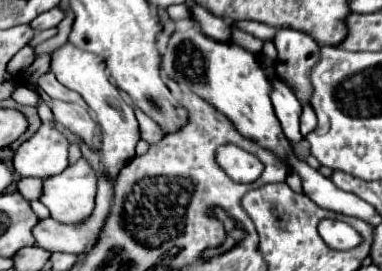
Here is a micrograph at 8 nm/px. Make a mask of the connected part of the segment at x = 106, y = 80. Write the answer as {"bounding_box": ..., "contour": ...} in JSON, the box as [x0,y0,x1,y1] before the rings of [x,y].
{"bounding_box":[52,43,140,179],"contour":[[[66,43],[62,49],[58,49],[52,55],[52,73],[60,83],[64,83],[68,89],[78,91],[86,105],[94,111],[96,121],[102,129],[102,161],[104,161],[104,173],[112,179],[118,175],[118,171],[134,157],[134,147],[140,141],[140,129],[138,121],[134,117],[134,109],[124,103],[120,97],[118,87],[110,83],[110,77],[106,73],[106,63],[98,55],[92,55],[88,51],[80,51],[72,43]]]}

